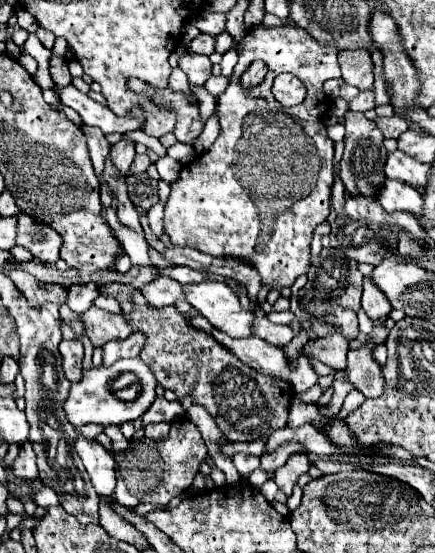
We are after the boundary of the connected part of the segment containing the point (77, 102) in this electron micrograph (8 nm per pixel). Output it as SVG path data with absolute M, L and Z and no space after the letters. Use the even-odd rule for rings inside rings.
M67 85L67 89L59 91L61 103L75 109L85 125L99 127L105 135L107 133L129 133L141 129L141 109L133 109L133 113L127 113L125 117L117 117L107 105L93 101L89 95L83 95L73 85Z

